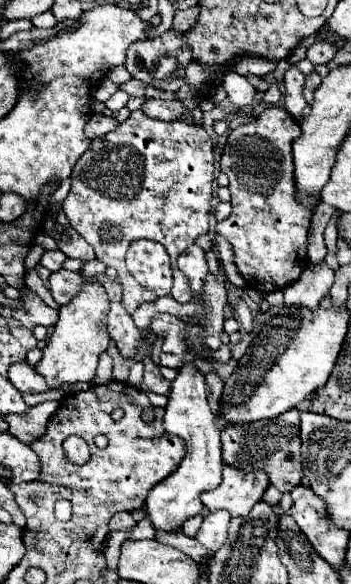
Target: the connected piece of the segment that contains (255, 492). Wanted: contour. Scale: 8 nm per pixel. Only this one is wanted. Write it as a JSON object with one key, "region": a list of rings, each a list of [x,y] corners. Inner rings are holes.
{"region":[[[225,464],[223,466],[223,482],[211,490],[211,492],[203,492],[201,494],[201,502],[211,510],[227,510],[231,516],[243,516],[243,514],[249,514],[249,510],[261,500],[263,492],[267,490],[269,486],[269,478],[265,472],[257,470],[257,472],[245,472],[241,468],[235,468],[231,464]]]}

